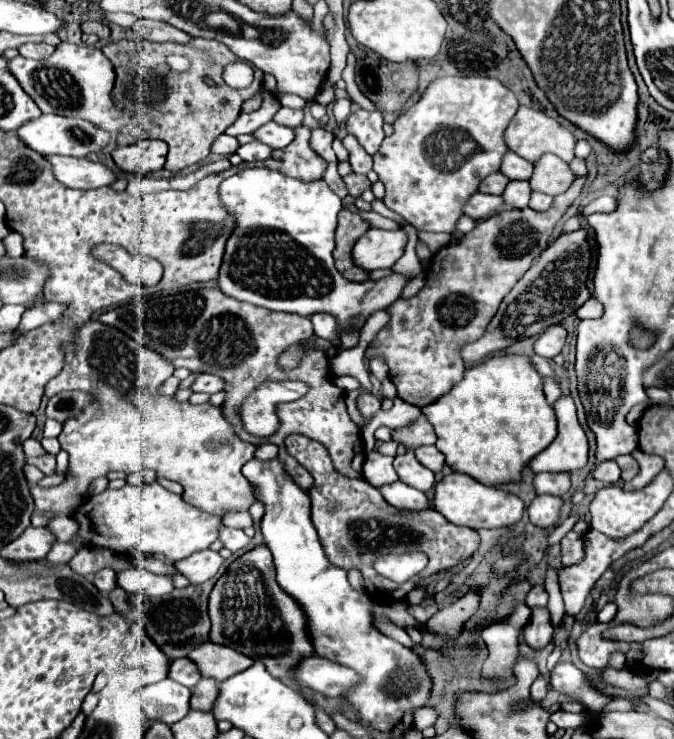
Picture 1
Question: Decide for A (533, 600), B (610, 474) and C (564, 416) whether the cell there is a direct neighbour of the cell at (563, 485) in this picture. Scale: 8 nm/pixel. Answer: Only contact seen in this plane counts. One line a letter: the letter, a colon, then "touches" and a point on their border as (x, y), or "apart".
A: apart
B: apart
C: touches (553, 472)

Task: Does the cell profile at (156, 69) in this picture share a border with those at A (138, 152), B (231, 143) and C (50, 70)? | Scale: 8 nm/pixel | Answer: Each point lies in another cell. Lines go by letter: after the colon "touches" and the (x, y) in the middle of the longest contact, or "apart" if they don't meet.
A: touches (167, 147)
B: touches (214, 141)
C: touches (104, 53)

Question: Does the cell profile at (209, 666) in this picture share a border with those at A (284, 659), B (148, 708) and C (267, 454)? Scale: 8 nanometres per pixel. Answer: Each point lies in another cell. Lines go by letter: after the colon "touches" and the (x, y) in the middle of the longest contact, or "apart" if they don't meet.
A: touches (232, 648)
B: apart
C: apart

